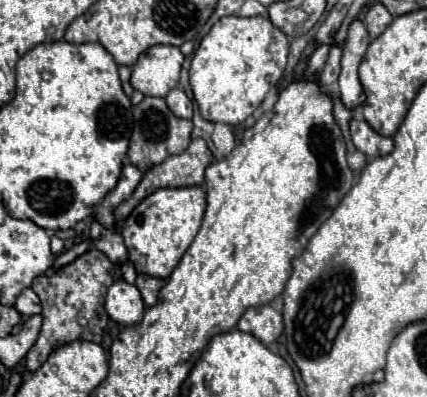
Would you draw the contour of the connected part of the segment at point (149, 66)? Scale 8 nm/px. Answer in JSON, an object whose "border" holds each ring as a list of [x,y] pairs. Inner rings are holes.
{"border":[[[154,45],[132,65],[130,85],[142,95],[164,97],[178,85],[184,55],[174,45]]]}

